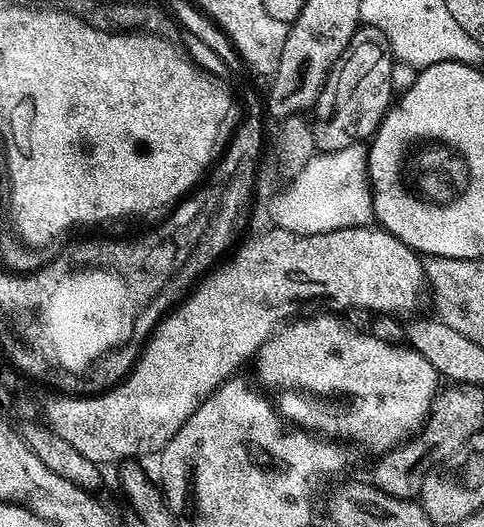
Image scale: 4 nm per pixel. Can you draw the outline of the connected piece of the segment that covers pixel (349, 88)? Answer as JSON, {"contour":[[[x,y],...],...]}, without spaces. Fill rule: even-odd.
{"contour":[[[370,25],[357,29],[351,44],[332,65],[324,89],[320,91],[320,119],[315,119],[314,129],[316,145],[321,151],[355,146],[376,133],[380,121],[394,102],[392,62],[394,55],[382,31]]]}

